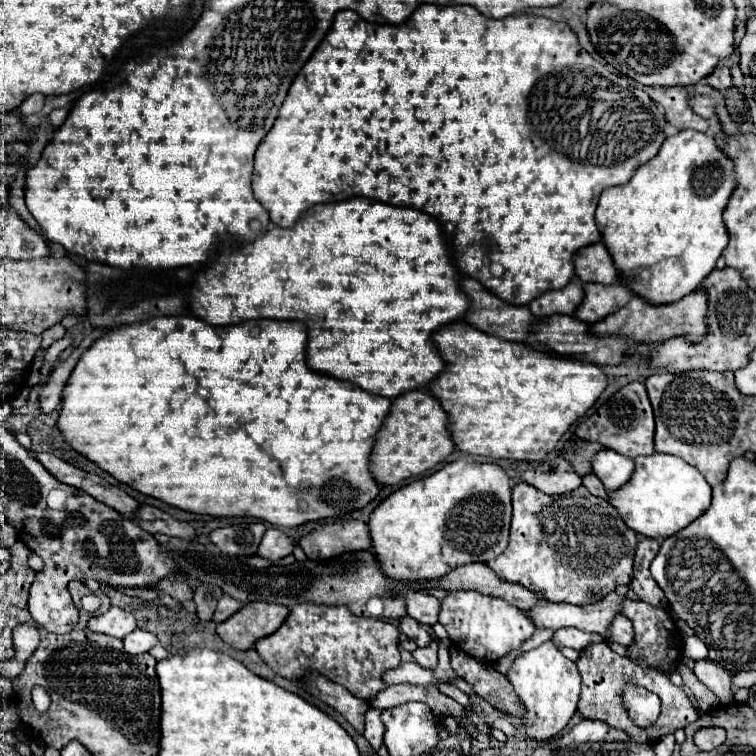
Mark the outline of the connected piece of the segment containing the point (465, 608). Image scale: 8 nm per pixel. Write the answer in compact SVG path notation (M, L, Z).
M451 591L441 601L439 623L447 629L449 639L467 655L481 663L497 663L501 657L519 649L535 631L531 619L521 609L503 599L481 595L477 591Z

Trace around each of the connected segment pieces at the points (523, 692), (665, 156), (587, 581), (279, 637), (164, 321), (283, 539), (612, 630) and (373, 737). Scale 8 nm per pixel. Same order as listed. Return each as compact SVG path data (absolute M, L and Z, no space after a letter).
M551 639L531 651L521 653L507 671L507 679L511 681L523 705L527 707L527 719L523 727L527 729L529 737L545 741L567 727L579 703L581 675L577 671L577 665L571 659L567 659Z
M683 129L671 135L661 145L659 153L641 165L631 181L621 187L609 187L601 193L597 205L597 225L603 235L605 247L615 259L615 267L621 279L629 283L631 291L649 303L671 303L693 293L703 279L715 269L715 263L729 243L729 235L723 223L723 211L737 187L735 163L725 155L713 137Z
M519 481L513 487L513 521L509 545L499 557L487 561L487 565L495 571L499 579L527 587L543 599L571 605L587 605L597 603L599 599L615 591L617 585L631 583L635 547L637 533L623 523L619 511L611 507L609 501L595 499L585 487L567 495L545 495L533 485Z
M315 603L295 605L275 633L255 641L257 653L277 675L297 679L307 671L317 671L361 699L371 699L377 691L385 689L381 675L399 665L397 645L399 629L393 623L351 615L343 605L325 607Z
M157 317L147 323L121 325L105 331L77 361L75 371L63 391L61 417L57 427L61 429L65 441L87 459L97 463L103 471L111 473L117 481L131 485L133 489L157 497L173 507L211 515L211 517L257 517L261 521L279 525L279 527L297 527L307 521L331 519L363 509L371 503L381 485L375 481L369 471L371 451L377 439L377 433L389 413L391 399L383 399L381 395L371 395L361 387L351 383L343 383L339 379L331 379L331 375L323 375L311 371L305 361L307 347L307 327L303 321L275 321L275 319L253 319L237 325L215 327L205 323L199 317Z
M267 527L257 555L267 561L277 561L277 559L287 557L293 551L293 547L295 547L295 541L291 537L287 537L277 527Z
M617 615L607 629L607 643L619 643L619 645L631 645L633 641L633 627L631 621L623 615Z
M369 709L365 713L365 731L363 731L363 735L371 743L373 749L381 747L381 743L383 743L383 731L385 731L385 727L383 727L383 723L379 719L379 713L381 713L379 709Z

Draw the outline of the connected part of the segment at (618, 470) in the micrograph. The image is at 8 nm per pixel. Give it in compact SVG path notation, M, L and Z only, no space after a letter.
M601 449L593 459L593 473L601 479L607 491L617 491L619 487L623 487L631 479L633 471L635 471L633 459L627 459L617 451Z

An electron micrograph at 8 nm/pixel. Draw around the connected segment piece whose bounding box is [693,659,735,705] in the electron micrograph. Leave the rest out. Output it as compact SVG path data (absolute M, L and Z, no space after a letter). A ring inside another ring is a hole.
M705 659L705 661L697 661L693 671L699 677L699 681L715 693L715 697L719 699L721 705L729 705L735 701L735 697L731 693L731 675L725 669L717 667L713 661Z

